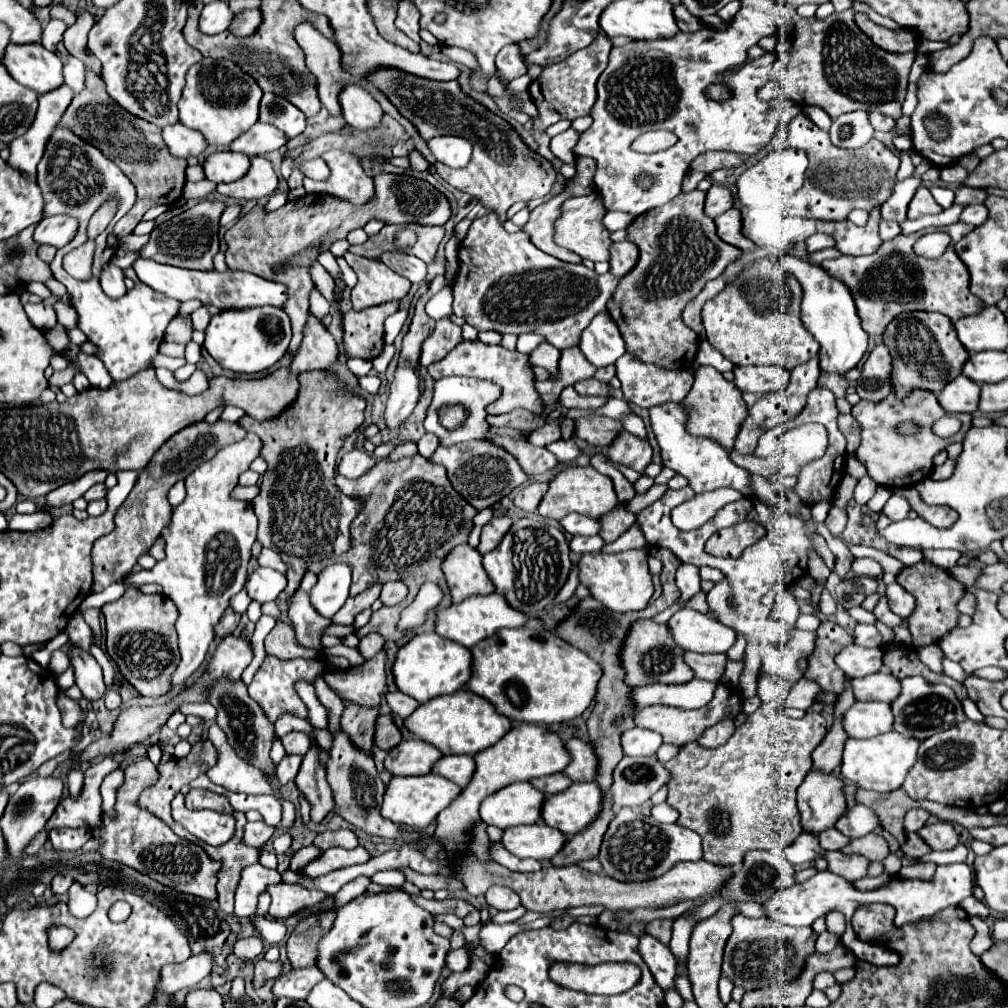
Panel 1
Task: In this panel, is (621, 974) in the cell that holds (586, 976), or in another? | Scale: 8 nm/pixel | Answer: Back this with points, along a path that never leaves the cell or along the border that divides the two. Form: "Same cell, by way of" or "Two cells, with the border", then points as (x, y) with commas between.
Same cell, by way of (603, 973)

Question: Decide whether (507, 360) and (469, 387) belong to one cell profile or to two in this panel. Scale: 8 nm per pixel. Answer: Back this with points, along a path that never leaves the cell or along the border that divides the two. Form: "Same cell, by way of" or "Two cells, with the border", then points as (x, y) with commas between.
Two cells, with the border (435, 382), (448, 376), (460, 376), (491, 381), (494, 384)

